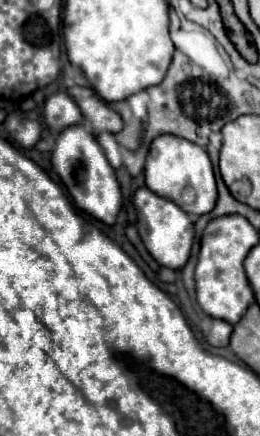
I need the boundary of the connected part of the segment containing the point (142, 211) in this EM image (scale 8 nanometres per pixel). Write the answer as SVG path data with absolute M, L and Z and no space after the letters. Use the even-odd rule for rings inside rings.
M140 188L134 194L134 208L136 208L136 228L138 234L144 242L144 246L148 248L150 256L166 268L178 270L186 264L192 242L194 242L194 226L188 220L188 214L176 206L174 202L156 196L154 192L150 192L148 188Z

